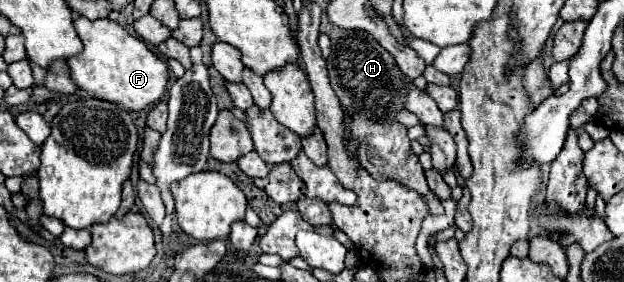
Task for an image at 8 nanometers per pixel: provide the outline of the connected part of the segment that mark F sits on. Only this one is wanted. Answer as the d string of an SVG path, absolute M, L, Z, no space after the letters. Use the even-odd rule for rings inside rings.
M79 17L75 21L79 39L83 41L83 55L69 59L73 81L79 89L87 91L95 99L123 105L127 111L143 111L161 101L169 83L169 67L159 59L143 39L133 37L113 19L89 21Z

